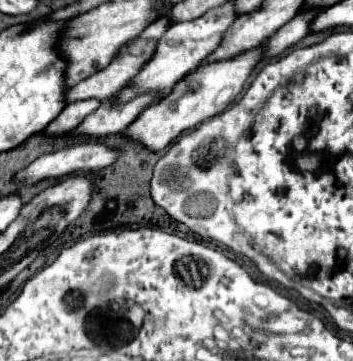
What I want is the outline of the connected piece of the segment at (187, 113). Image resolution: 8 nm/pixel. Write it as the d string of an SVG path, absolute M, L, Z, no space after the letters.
M262 45L258 49L248 51L248 53L242 53L240 57L234 57L228 61L208 63L208 65L202 65L200 69L188 73L184 77L184 81L178 81L176 89L172 89L164 99L146 107L132 121L132 125L128 125L124 135L132 143L138 143L154 153L168 149L184 131L188 131L188 129L200 125L202 121L222 113L238 97L238 93L242 91L252 69L258 65L260 53L262 53Z

